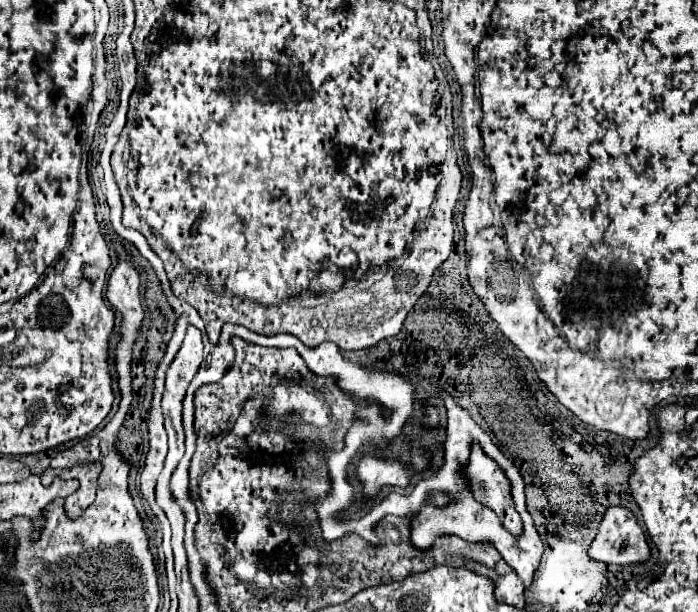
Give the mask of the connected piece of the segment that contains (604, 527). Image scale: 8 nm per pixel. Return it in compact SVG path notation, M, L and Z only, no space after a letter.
M608 506L588 554L600 562L626 566L648 560L650 546L642 526L628 508Z

